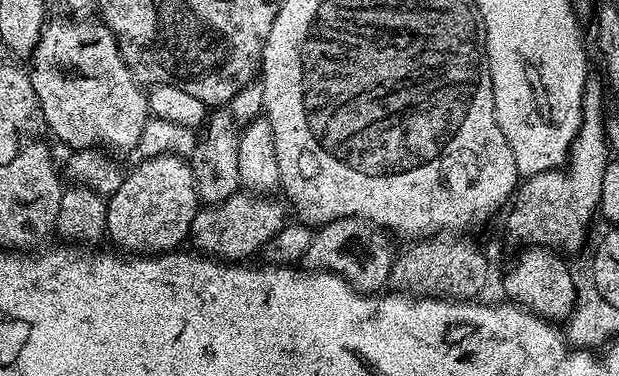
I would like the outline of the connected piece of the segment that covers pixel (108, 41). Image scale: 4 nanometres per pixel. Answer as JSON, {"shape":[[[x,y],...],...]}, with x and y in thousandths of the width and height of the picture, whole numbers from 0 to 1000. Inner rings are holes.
{"shape":[[[81,53],[68,77],[66,101],[50,144],[53,176],[45,176],[44,184],[50,223],[61,253],[63,285],[73,319],[71,340],[86,351],[102,383],[113,386],[113,399],[118,402],[162,391],[189,410],[202,407],[207,396],[220,399],[225,359],[231,359],[231,338],[244,309],[236,239],[216,210],[205,168],[199,168],[189,106],[168,61],[155,53],[105,53],[111,56]]]}

